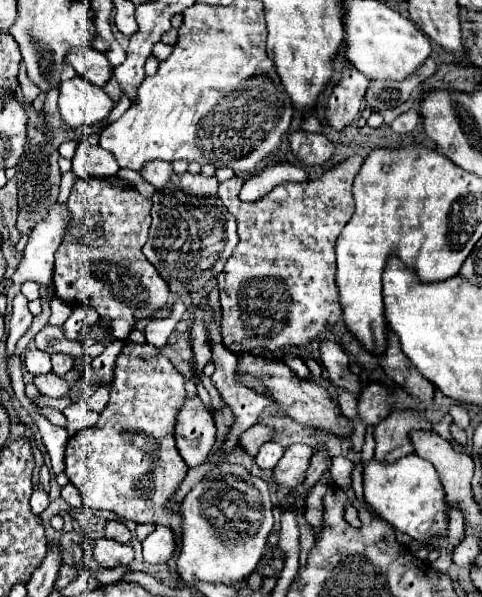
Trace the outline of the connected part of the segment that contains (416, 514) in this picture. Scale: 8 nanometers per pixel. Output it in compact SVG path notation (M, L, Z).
M407 455L397 459L395 463L371 459L363 467L363 497L371 505L371 509L397 531L427 541L433 535L447 535L447 519L445 519L445 491L441 487L439 475L435 467L423 461L417 455Z

